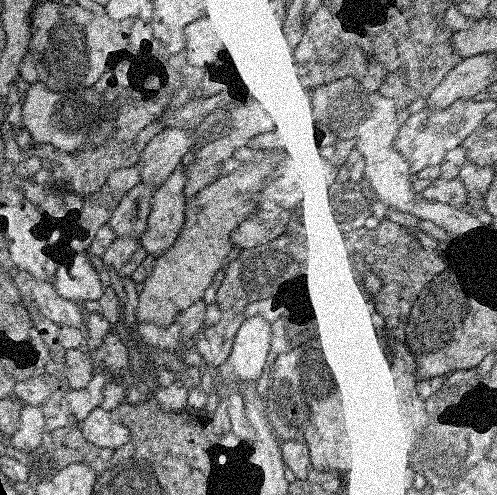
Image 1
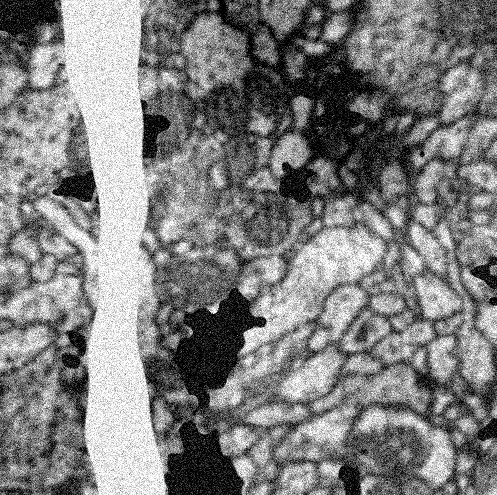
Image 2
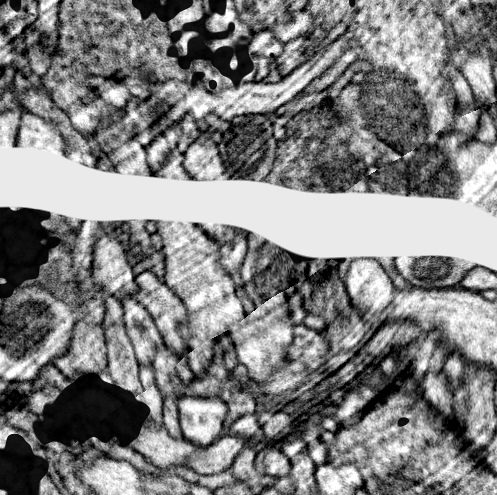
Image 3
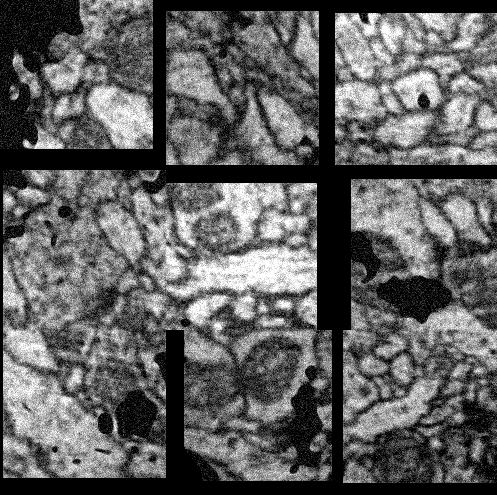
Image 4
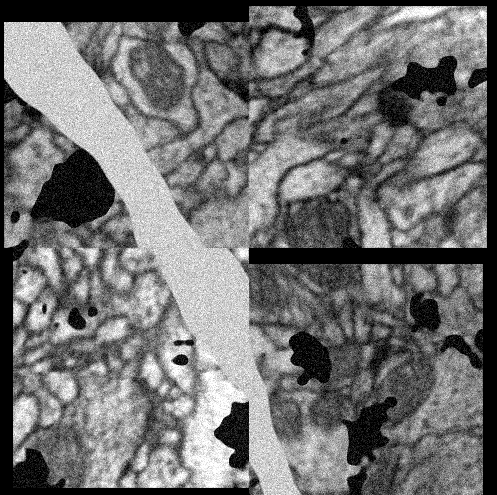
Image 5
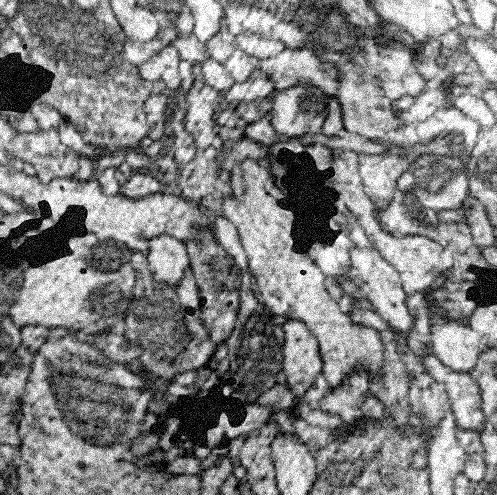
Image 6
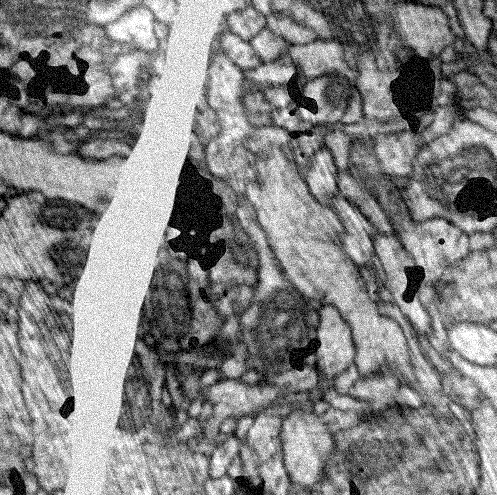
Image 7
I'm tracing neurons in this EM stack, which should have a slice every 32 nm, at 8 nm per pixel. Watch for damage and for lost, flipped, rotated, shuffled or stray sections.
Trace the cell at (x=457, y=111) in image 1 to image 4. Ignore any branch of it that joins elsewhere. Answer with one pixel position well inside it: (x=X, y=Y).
(x=351, y=392)

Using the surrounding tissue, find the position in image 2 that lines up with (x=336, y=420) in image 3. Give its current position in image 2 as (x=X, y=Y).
(x=386, y=117)

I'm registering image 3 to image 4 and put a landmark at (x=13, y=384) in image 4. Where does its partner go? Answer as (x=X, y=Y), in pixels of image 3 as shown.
(x=177, y=235)

